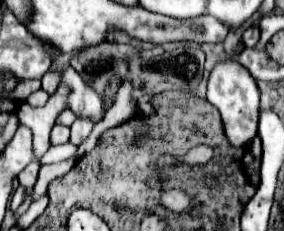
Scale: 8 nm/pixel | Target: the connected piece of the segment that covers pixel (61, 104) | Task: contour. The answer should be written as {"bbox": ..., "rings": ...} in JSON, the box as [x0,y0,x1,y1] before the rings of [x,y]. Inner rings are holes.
{"bbox":[17,83,71,155],"rings":[[[61,83],[59,85],[59,91],[57,95],[49,97],[47,105],[45,107],[29,107],[29,105],[19,105],[17,109],[17,117],[21,123],[29,125],[31,131],[33,131],[33,143],[35,143],[35,155],[45,155],[47,149],[51,147],[51,141],[49,141],[49,135],[51,135],[51,129],[55,125],[55,119],[59,117],[59,113],[67,107],[67,97],[69,97],[71,89],[67,83]]]}

